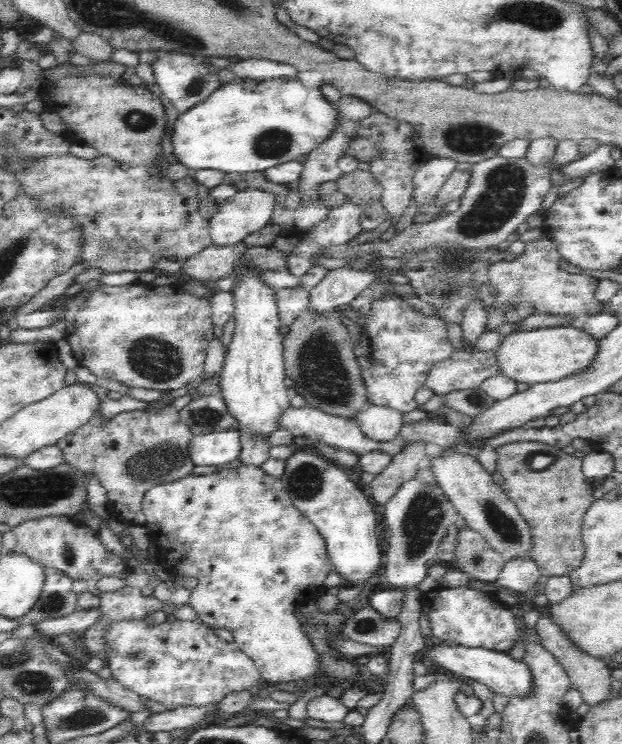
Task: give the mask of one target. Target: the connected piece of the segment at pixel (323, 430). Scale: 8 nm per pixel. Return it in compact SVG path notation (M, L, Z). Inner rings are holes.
M291 405L288 406L288 408L284 410L283 415L280 415L278 428L284 428L284 430L288 430L288 432L294 434L294 436L316 440L326 443L326 445L358 453L358 455L376 450L384 451L393 457L397 452L403 451L401 448L404 442L400 439L400 435L390 442L376 442L375 440L368 438L359 429L358 423L354 418L349 419L343 416L328 414L308 405L304 406L304 408L293 408Z

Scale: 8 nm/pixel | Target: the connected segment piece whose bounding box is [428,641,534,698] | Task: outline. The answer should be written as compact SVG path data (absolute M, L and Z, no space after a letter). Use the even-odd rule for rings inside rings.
M431 642L433 647L428 651L428 658L432 658L438 666L442 666L446 671L450 670L456 678L474 680L487 686L493 694L500 694L506 698L528 696L528 692L532 692L534 677L524 661L514 659L507 653L491 651L486 648L466 648L449 643Z

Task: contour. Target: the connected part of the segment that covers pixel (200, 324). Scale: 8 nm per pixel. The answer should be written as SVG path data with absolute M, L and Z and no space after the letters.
M135 282L124 286L100 285L96 292L71 297L66 304L66 339L76 362L100 378L109 378L132 388L170 392L196 380L202 374L208 343L215 338L212 298L200 298L181 287L176 292L160 292L152 284Z

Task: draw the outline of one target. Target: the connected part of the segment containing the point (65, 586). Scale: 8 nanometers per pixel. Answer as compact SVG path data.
M48 567L43 569L45 581L40 598L28 614L18 619L19 625L12 631L16 638L26 636L22 632L22 626L26 624L35 626L44 619L66 616L76 611L77 594L72 591L73 580L56 569Z

